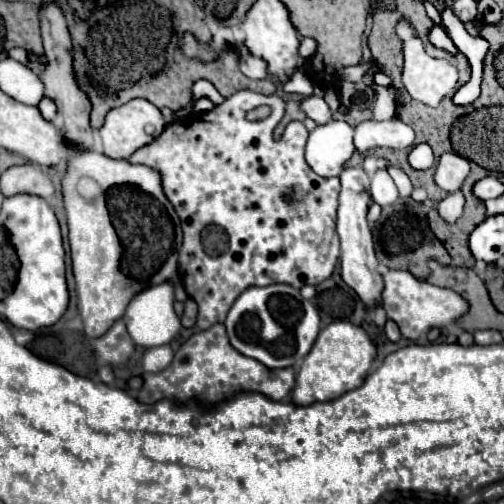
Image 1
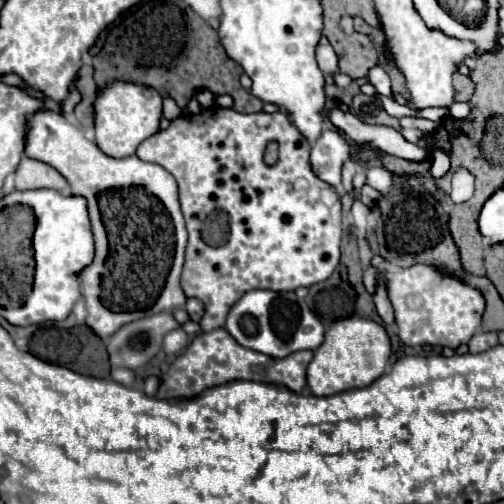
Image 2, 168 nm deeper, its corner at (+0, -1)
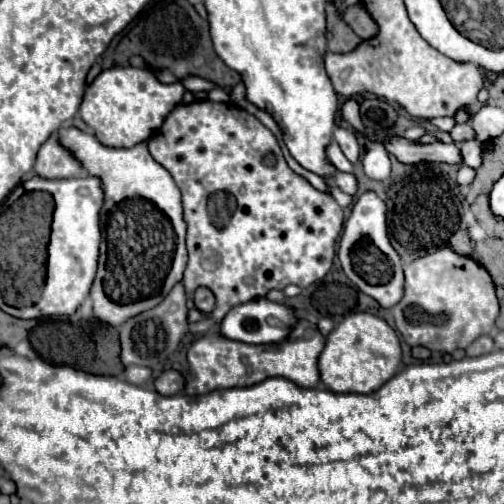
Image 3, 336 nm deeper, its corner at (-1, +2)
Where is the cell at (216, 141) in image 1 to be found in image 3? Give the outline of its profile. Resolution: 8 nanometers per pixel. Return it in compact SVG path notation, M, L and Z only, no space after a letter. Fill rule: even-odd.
M199 100L199 102L191 102L191 104L179 104L171 110L171 114L165 118L163 126L153 134L153 138L147 142L147 148L153 156L155 162L159 162L175 180L175 184L179 186L181 190L181 196L183 196L183 218L185 218L185 224L187 224L187 252L189 252L189 264L185 268L185 276L183 276L183 284L185 284L185 290L191 294L195 288L199 286L205 286L209 290L213 290L215 298L217 298L217 306L213 310L213 318L219 320L237 304L243 304L243 302L249 302L249 300L255 300L255 298L263 298L269 290L277 288L277 290L283 290L285 286L289 284L297 284L301 288L307 288L309 284L321 280L329 270L331 270L331 264L333 264L333 256L335 256L335 242L341 234L341 228L343 228L343 210L341 206L335 202L335 198L327 192L319 192L315 190L307 180L303 180L301 176L297 176L285 162L283 158L283 152L281 152L281 146L277 142L277 138L273 136L273 132L269 128L265 128L253 114L249 114L247 110L243 108L237 108L237 104L223 104L223 102L211 102L211 100ZM267 154L273 154L275 156L275 166L265 166L263 164L263 158ZM215 192L227 192L227 194L233 194L235 196L235 202L237 202L237 208L235 212L229 216L229 220L217 228L211 220L211 214L207 210L207 202L209 202L209 196L215 194Z

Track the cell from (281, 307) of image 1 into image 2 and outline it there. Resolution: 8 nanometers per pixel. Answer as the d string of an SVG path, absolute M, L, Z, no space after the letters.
M248 291L232 305L226 319L226 331L242 347L276 359L284 359L296 351L316 351L322 343L320 319L294 291Z

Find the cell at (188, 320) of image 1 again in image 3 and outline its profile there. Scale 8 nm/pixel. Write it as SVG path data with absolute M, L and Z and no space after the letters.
M201 286L201 288L197 288L197 290L193 292L193 302L195 302L195 306L197 306L201 312L205 312L205 314L211 314L211 310L215 308L215 296L213 296L213 292L211 292L209 288L205 288L205 286Z

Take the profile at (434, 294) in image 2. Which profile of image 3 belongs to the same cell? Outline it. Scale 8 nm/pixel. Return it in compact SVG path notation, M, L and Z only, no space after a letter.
M445 246L405 266L403 298L391 312L397 330L409 346L425 346L451 354L457 348L465 350L475 338L493 332L499 302L491 274L473 258L461 256Z

